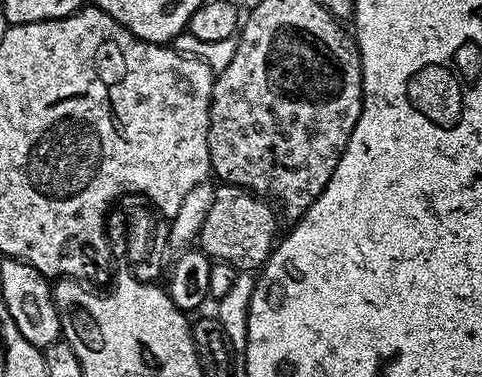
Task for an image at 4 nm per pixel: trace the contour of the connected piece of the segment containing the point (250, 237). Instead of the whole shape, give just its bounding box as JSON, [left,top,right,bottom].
[199,184,279,271]

